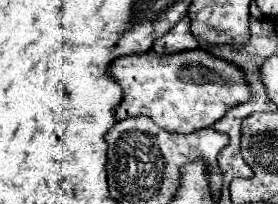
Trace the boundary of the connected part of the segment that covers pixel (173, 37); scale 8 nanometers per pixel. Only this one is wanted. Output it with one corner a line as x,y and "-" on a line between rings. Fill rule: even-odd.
184,16
170,32
166,32
160,40
154,42
152,50
156,54
170,54
170,52
180,52
180,50
194,50
198,48
198,42
194,40
190,32
190,18

